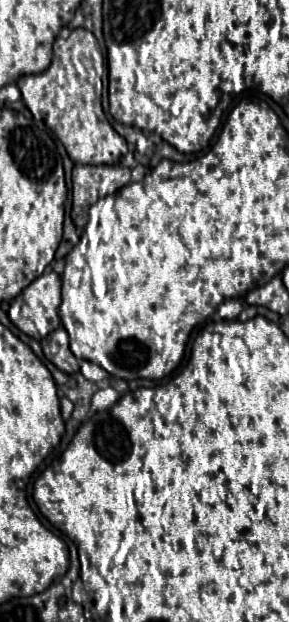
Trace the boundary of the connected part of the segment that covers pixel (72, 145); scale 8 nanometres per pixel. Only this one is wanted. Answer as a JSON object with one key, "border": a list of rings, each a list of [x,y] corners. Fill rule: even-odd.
{"border":[[[77,28],[66,39],[56,39],[52,65],[42,75],[26,75],[24,81],[18,81],[21,98],[34,115],[34,121],[54,131],[74,163],[118,165],[128,151],[126,141],[112,129],[104,115],[101,96],[105,72],[105,59],[94,34]]]}

